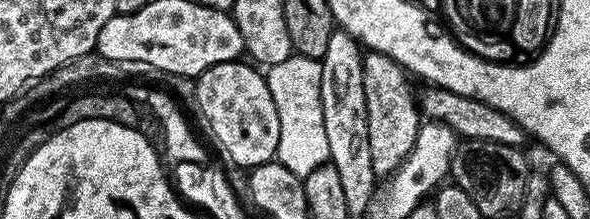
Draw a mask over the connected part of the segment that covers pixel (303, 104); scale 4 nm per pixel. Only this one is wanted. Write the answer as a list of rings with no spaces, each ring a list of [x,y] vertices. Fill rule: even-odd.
[[[292,54],[285,61],[270,65],[265,75],[274,106],[277,108],[278,121],[281,122],[281,138],[278,139],[276,159],[293,171],[293,174],[301,178],[308,176],[313,170],[330,161],[325,122],[322,121],[319,61]]]

